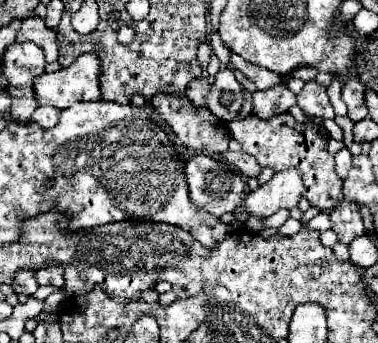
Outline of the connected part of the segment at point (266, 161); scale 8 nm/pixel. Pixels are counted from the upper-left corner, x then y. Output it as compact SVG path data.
M289 113L275 115L267 121L259 117L245 117L235 119L229 123L233 139L241 143L241 149L255 157L259 167L271 167L275 173L283 171L285 167L299 169L303 177L303 197L309 201L311 207L317 207L321 211L331 211L335 203L339 203L341 195L341 177L335 173L335 161L333 155L327 151L327 143L321 137L321 127L317 121L305 121L299 123Z

